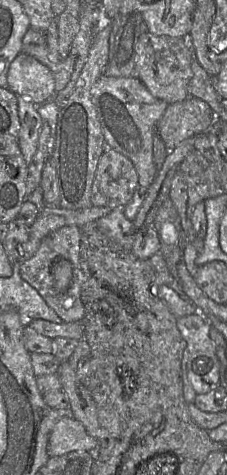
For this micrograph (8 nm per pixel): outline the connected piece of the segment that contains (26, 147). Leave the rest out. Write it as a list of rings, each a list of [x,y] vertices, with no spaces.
[[[18,96],[18,116],[20,131],[17,143],[28,164],[35,153],[43,120],[37,112],[37,105],[21,96]]]

